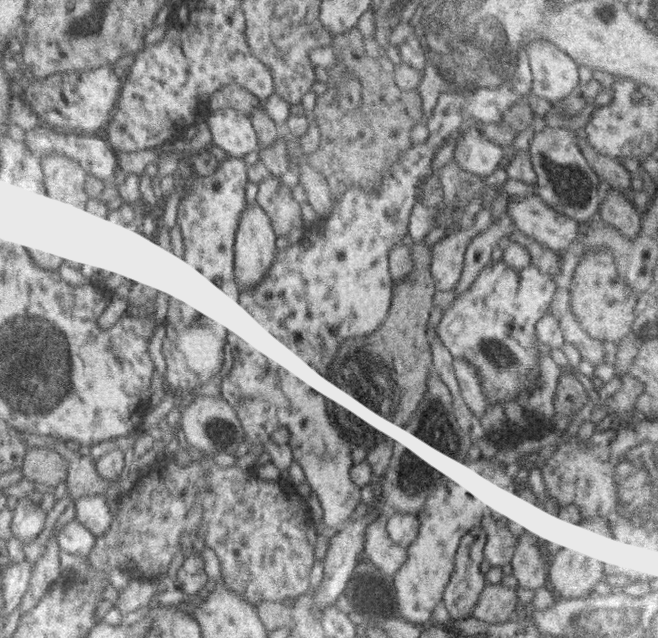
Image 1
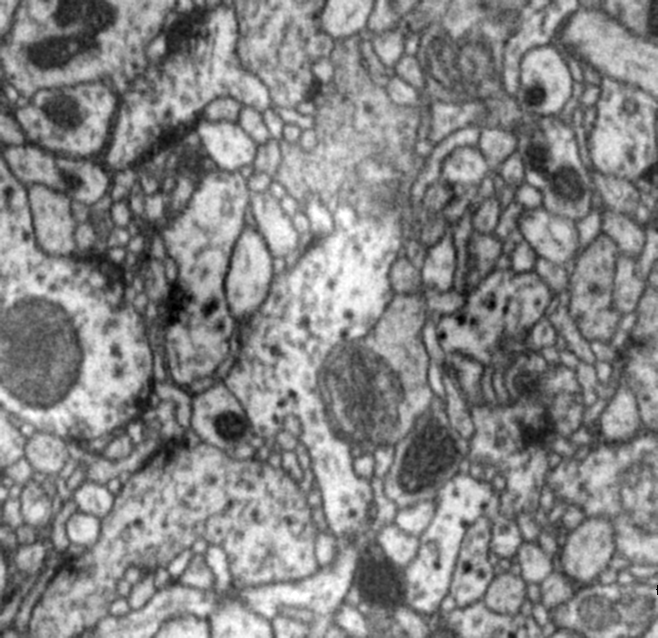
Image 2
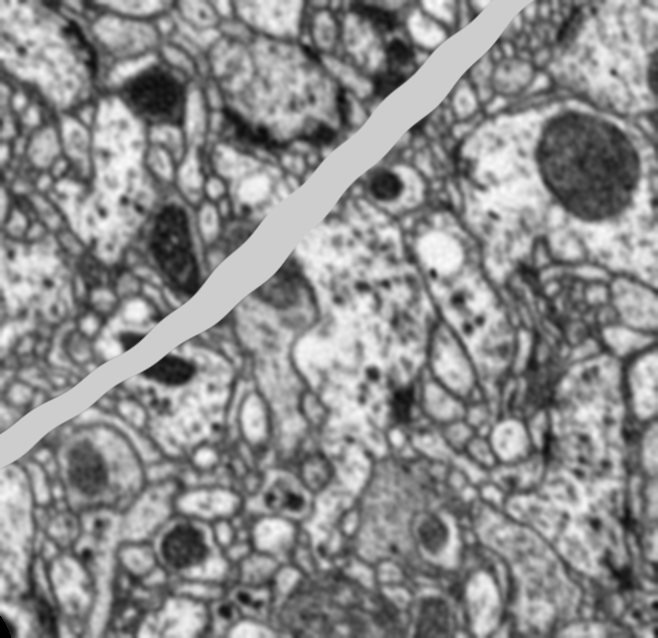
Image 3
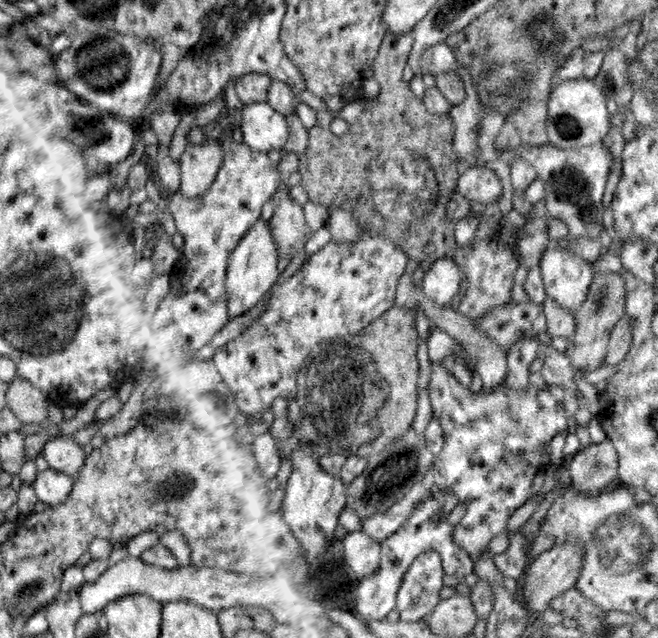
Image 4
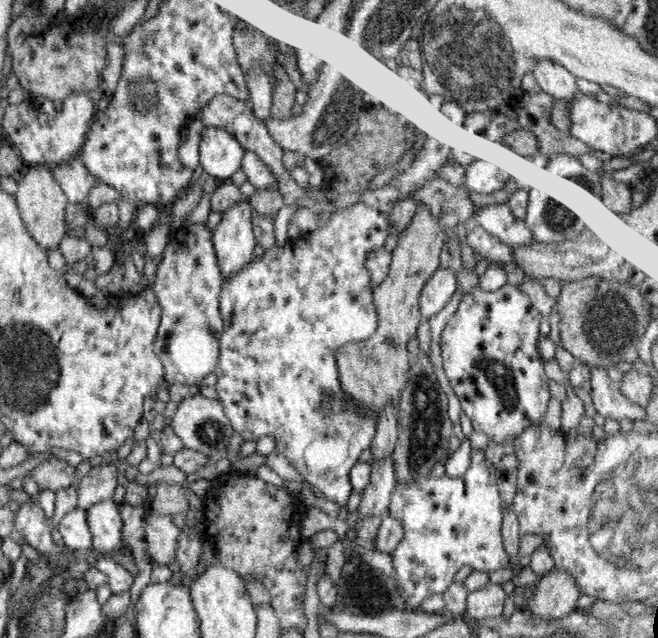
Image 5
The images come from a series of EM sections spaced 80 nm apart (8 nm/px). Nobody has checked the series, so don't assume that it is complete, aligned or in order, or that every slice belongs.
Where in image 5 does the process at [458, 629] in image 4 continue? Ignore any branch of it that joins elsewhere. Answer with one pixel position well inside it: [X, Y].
[490, 602]

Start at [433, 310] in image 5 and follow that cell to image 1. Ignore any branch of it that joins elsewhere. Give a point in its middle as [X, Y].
[449, 254]

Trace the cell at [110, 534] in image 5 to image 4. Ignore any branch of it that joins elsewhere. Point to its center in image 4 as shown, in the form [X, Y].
[61, 455]

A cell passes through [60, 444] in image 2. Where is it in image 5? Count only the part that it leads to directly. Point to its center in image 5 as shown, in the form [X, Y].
[55, 475]

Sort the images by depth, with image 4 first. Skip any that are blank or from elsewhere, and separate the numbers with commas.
4, 2, 1, 3, 5

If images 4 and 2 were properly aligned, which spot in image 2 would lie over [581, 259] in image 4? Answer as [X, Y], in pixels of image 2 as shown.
[570, 220]

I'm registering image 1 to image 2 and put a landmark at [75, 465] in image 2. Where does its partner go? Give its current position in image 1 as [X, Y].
[70, 474]

